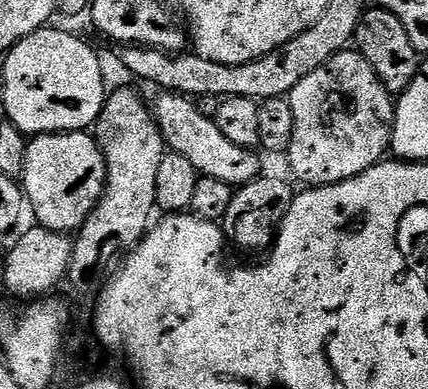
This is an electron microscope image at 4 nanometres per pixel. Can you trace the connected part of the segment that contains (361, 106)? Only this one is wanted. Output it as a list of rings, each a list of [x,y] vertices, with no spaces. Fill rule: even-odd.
[[[344,50],[329,58],[325,66],[313,70],[309,78],[293,86],[289,99],[293,106],[293,142],[287,147],[285,159],[291,163],[292,174],[303,186],[336,184],[348,180],[369,170],[388,155],[391,131],[395,128],[396,101],[377,78],[373,66],[369,66],[369,62],[365,62],[357,50]]]

